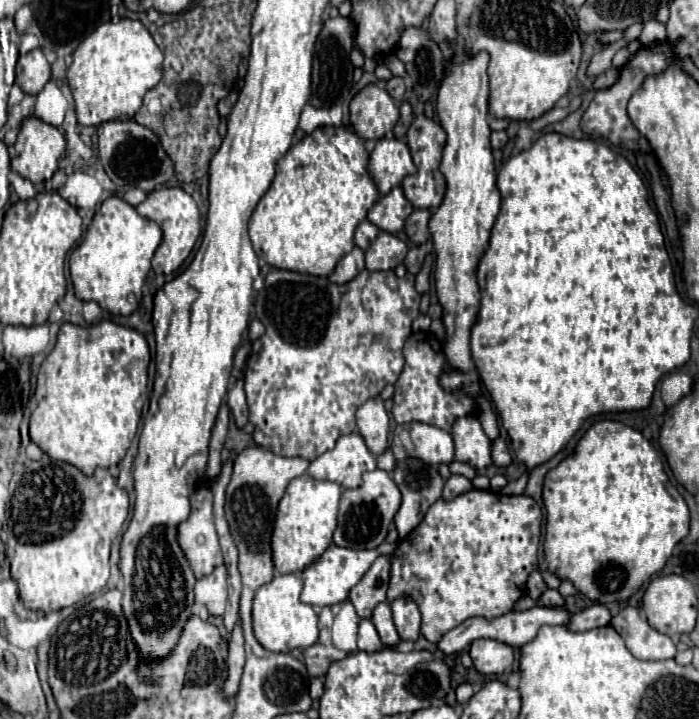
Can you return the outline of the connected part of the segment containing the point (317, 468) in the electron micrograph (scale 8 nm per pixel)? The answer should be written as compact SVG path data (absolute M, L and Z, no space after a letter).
M353 432L341 436L333 450L317 456L307 474L315 480L329 480L343 488L357 488L361 484L361 474L365 470L375 470L377 458L365 446L361 434Z

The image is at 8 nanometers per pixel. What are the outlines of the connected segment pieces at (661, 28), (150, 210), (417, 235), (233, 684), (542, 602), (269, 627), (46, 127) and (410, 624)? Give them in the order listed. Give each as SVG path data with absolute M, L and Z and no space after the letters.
M651 18L651 20L645 24L645 28L643 28L643 32L641 32L639 40L641 40L641 42L643 42L643 46L647 46L647 48L651 48L651 46L655 46L655 44L665 42L665 40L667 40L665 24L663 24L663 22L659 22L657 18Z
M161 188L161 190L155 190L151 192L139 206L137 206L137 212L145 218L151 218L155 220L161 230L163 230L163 240L153 256L153 270L157 274L165 274L165 276L171 276L185 260L187 256L191 254L199 234L201 234L201 214L199 214L199 208L195 204L195 200L183 192L180 188Z
M413 210L405 222L405 232L413 244L425 244L431 236L429 232L429 210Z
M237 624L231 632L229 638L229 658L227 658L227 680L223 684L223 696L231 700L237 694L241 674L243 674L243 664L245 664L245 652L243 652L243 632L241 626Z
M545 590L537 600L537 606L549 606L549 608L563 606L563 604L565 604L565 600L557 590Z
M277 574L269 584L263 584L253 600L253 630L255 630L255 638L259 640L259 644L271 652L291 652L295 648L309 648L311 644L315 644L315 640L319 638L319 616L313 610L313 606L305 604L299 600L299 594L303 590L303 578L299 574Z
M27 118L21 124L15 142L15 158L11 160L11 170L31 180L33 184L43 184L51 180L63 156L63 134L39 118Z
M399 598L391 604L391 608L393 608L393 622L401 640L415 642L421 634L421 616L417 604L407 598Z

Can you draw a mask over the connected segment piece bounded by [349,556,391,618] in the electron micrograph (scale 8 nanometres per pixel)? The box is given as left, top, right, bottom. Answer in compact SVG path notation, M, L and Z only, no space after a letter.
M379 556L365 572L363 580L355 588L351 588L349 600L353 602L359 618L371 618L375 604L385 600L389 586L389 566L389 556Z

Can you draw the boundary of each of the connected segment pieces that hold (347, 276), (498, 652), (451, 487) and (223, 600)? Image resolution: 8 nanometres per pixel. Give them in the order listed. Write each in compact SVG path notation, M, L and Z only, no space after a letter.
M357 246L343 256L343 260L339 260L339 264L335 266L335 270L331 272L329 280L335 284L347 284L349 280L353 280L361 270L365 270L365 260L363 260L363 250L359 250Z
M479 638L471 644L469 650L475 668L481 674L501 674L505 668L509 668L515 660L515 652L509 644L491 640L491 638Z
M451 476L443 488L443 500L453 500L459 494L465 494L473 488L473 484L465 476Z
M225 566L215 568L211 576L197 580L195 600L203 604L211 616L223 616L227 604L227 570Z

